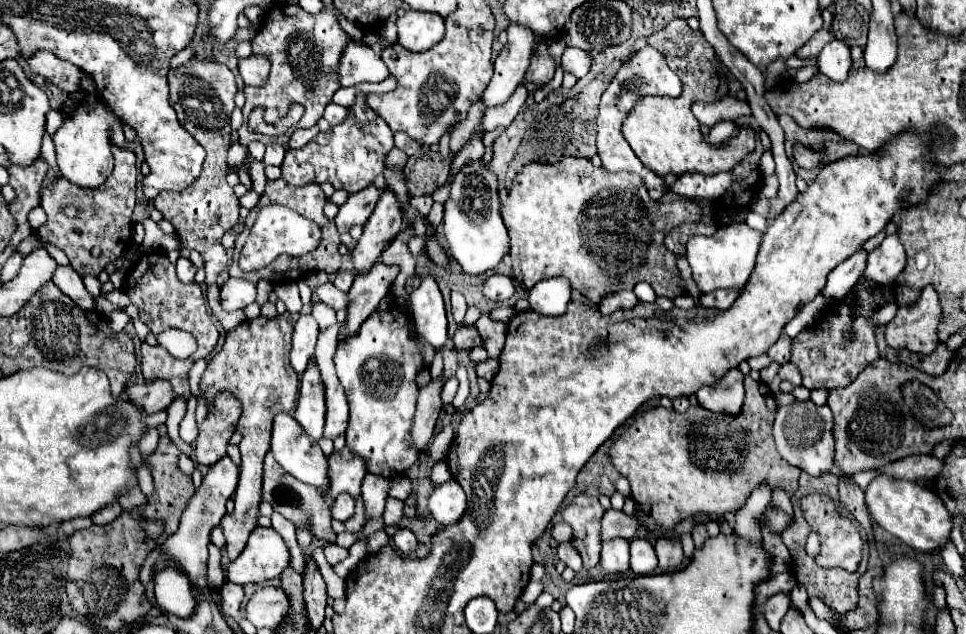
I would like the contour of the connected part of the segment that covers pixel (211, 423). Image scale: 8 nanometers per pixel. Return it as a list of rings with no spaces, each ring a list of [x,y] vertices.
[[[231,393],[215,397],[213,409],[201,423],[201,433],[195,443],[195,459],[201,465],[213,465],[225,457],[229,437],[235,433],[235,421],[239,421],[239,401]]]

